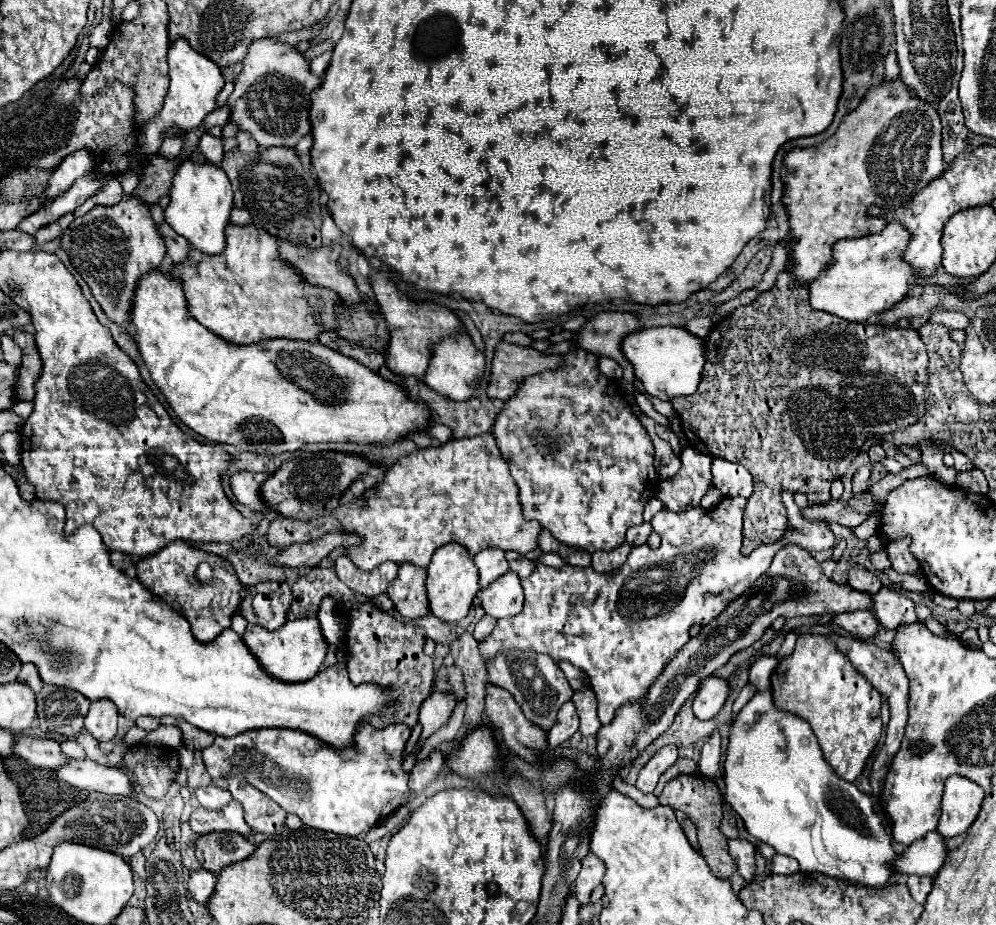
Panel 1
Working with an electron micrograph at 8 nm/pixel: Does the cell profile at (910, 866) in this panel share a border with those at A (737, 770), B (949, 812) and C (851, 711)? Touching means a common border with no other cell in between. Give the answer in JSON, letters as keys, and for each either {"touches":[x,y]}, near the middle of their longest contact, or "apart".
{"A":{"touches":[895,862]},"B":{"touches":[940,833]},"C":"apart"}

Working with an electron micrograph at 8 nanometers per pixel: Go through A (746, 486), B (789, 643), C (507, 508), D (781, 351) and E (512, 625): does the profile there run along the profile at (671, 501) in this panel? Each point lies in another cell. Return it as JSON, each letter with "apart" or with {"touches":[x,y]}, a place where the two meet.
{"A":{"touches":[712,475]},"B":"apart","C":"apart","D":{"touches":[701,451]},"E":{"touches":[681,511]}}

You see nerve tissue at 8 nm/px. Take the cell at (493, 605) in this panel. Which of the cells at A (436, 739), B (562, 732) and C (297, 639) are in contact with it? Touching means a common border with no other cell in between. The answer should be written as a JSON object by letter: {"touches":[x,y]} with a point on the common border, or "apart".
{"A":"apart","B":"apart","C":"apart"}

